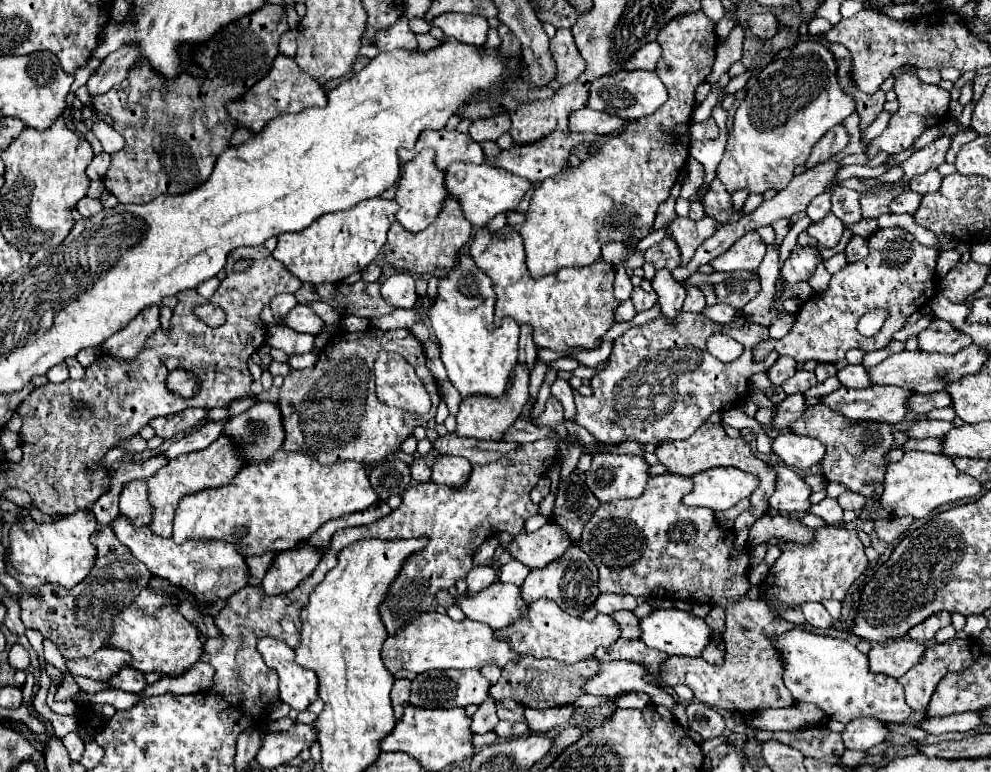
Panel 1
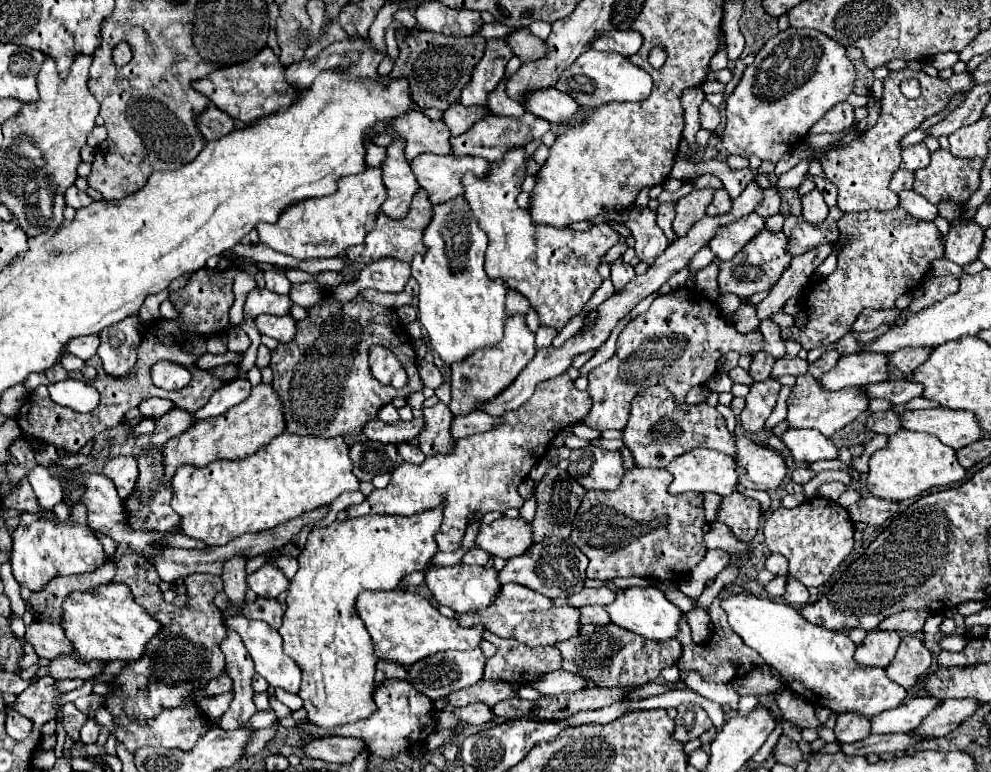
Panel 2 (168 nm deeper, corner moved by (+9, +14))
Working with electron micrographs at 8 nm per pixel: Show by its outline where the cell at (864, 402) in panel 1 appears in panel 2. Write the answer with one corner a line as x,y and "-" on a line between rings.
802,374
796,378
796,384
788,398
788,424
790,428
816,428
824,436
832,436
834,432
842,430
850,422
854,422
862,412
868,410
870,396
862,392
862,388
842,388
838,392
826,392
822,390
822,384
818,384
816,378
810,374

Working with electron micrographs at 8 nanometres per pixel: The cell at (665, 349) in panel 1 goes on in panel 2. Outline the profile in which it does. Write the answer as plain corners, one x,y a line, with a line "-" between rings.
684,288
658,296
644,314
638,314
624,326
618,336
614,356
588,374
592,408
584,424
598,432
608,428
626,428
626,418
630,418
630,400
634,400
642,388
658,384
672,392
676,406
686,412
686,394
692,386
706,384
718,372
718,362
726,352
736,350
738,354
756,354
762,348
764,336
760,330
740,334
732,322
724,320
712,300

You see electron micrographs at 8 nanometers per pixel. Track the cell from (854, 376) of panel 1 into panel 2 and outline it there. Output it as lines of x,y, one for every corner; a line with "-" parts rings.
830,350
830,352
822,354
822,358
818,362
814,362
814,364
808,366
808,374
812,374
814,378
818,378
818,376
830,372
830,368
834,368
834,364
838,364
838,360
840,360
840,354
836,350

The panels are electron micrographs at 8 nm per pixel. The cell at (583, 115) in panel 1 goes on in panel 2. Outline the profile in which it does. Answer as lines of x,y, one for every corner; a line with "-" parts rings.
554,88
530,92
524,106
532,114
536,114
548,122
568,122
580,110
580,106
574,104
572,96
566,96
564,92
558,92

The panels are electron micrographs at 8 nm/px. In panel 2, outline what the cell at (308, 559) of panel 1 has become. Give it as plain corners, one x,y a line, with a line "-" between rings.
264,564
254,574
250,574
246,582
250,590
264,598
274,598
288,588
286,576
282,576
282,570
274,568
274,564

